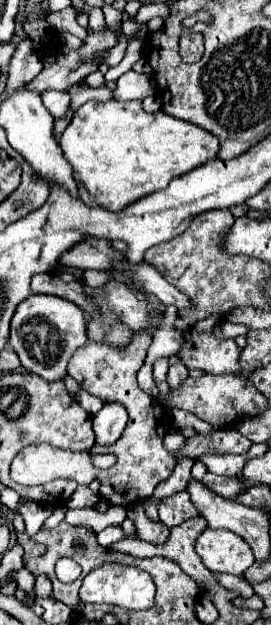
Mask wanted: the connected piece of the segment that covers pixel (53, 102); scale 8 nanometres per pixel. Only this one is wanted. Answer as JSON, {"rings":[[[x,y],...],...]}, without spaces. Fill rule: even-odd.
{"rings":[[[49,91],[49,93],[43,93],[41,99],[43,99],[43,105],[47,107],[47,111],[49,111],[55,119],[65,117],[65,113],[69,111],[69,101],[71,101],[71,97],[69,97],[67,91],[63,91],[63,93],[59,93],[59,91]]]}

